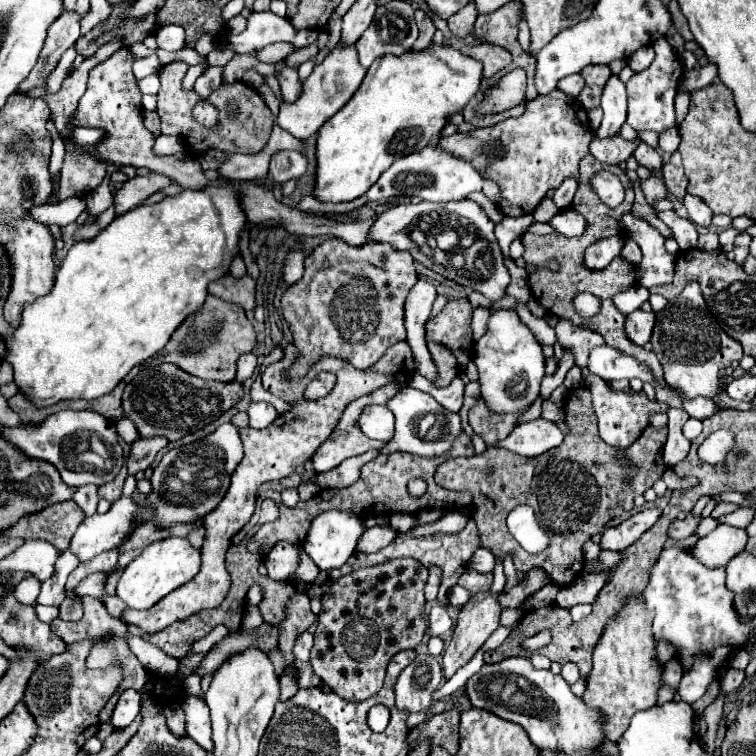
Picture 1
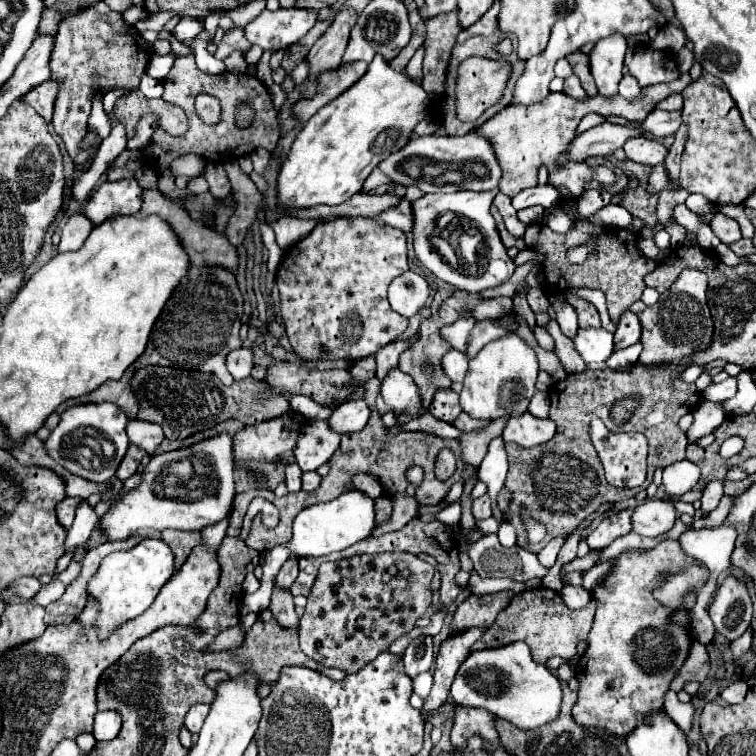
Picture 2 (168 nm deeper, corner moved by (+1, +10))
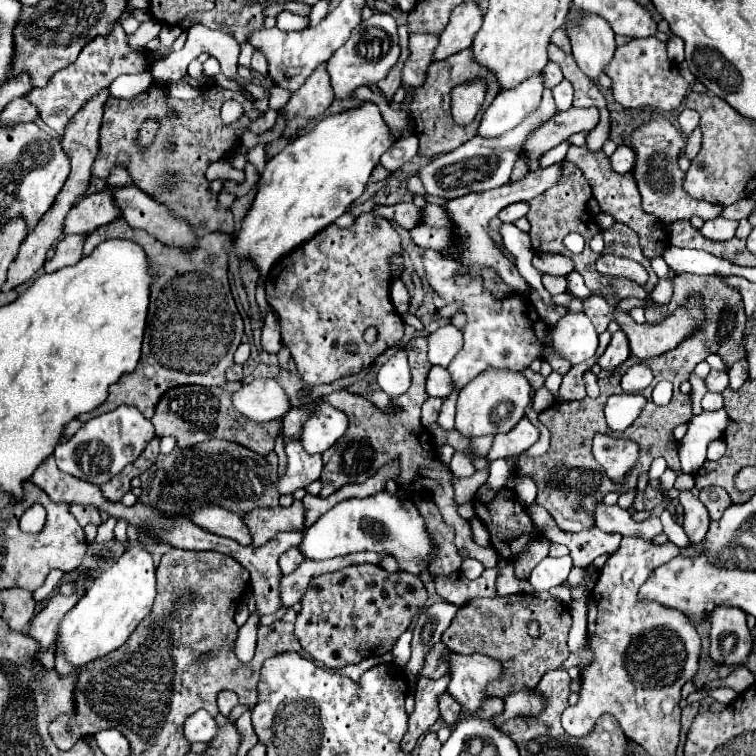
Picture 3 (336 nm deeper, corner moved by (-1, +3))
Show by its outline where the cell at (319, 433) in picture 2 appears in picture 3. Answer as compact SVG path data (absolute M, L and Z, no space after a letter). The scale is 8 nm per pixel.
M291 441L285 445L287 453L287 473L279 479L279 493L293 493L299 487L307 487L317 481L323 469L323 457L307 455L301 449L301 441Z

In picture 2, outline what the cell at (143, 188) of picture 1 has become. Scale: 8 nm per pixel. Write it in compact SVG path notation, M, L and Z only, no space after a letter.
M133 178L105 182L91 192L81 214L87 216L95 226L115 216L135 216L141 206L141 192L143 188Z

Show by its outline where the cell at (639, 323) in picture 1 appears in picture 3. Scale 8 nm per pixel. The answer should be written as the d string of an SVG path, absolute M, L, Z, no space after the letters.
M617 331L617 333L613 333L609 347L607 347L605 353L599 357L597 363L601 365L601 369L613 369L613 367L617 367L619 363L623 363L629 355L631 355L629 339L625 337L623 331Z

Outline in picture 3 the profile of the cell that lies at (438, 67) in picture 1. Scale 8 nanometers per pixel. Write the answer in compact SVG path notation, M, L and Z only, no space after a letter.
M363 101L355 109L323 117L311 131L299 135L295 141L289 141L289 145L281 153L267 161L253 207L241 223L241 231L235 233L235 243L229 253L237 257L251 257L265 277L283 255L309 241L315 233L343 215L357 197L363 195L371 171L379 165L381 155L389 151L395 141L397 137L385 123L379 107L371 101Z

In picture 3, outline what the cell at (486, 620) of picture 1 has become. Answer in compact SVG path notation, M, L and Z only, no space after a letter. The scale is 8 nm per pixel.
M449 673L433 681L429 681L429 677L419 677L415 691L415 711L409 715L409 731L401 741L403 751L413 751L417 739L423 733L427 733L431 725L439 719L437 697L441 697L441 693L447 691L447 685L449 685Z

